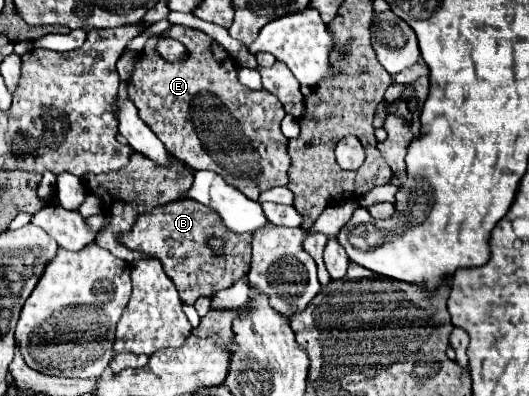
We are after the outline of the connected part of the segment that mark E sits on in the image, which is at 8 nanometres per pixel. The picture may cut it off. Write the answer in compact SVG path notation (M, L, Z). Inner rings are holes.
M174 25L164 35L180 39L184 47L188 47L188 59L174 65L164 63L164 59L160 59L152 51L152 39L156 37L150 37L144 45L144 59L136 63L134 73L128 81L128 95L138 107L140 119L160 137L168 153L184 161L190 169L216 171L226 183L234 185L248 199L254 201L258 201L260 193L266 189L288 185L288 139L280 131L280 121L284 119L286 111L280 107L280 101L268 91L252 91L240 85L236 79L236 61L220 43L210 39L206 33Z

